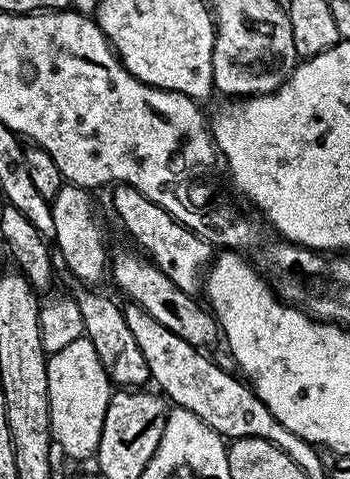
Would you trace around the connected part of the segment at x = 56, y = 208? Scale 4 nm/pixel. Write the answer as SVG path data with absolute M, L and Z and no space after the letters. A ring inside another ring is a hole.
M62 184L59 195L51 202L51 218L53 217L53 237L55 248L63 253L63 260L72 276L85 285L97 285L107 277L107 253L105 257L105 241L101 238L101 225L93 214L93 205L89 202L90 190L80 185Z

